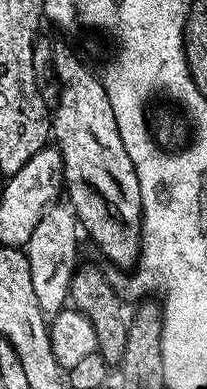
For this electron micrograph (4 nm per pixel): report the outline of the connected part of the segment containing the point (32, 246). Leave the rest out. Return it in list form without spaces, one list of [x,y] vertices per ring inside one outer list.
[[[56,201],[43,212],[39,223],[32,230],[30,240],[24,245],[27,265],[31,265],[31,286],[35,288],[39,309],[47,317],[58,315],[69,303],[71,277],[79,266],[77,231],[79,235],[75,209],[68,201]]]

